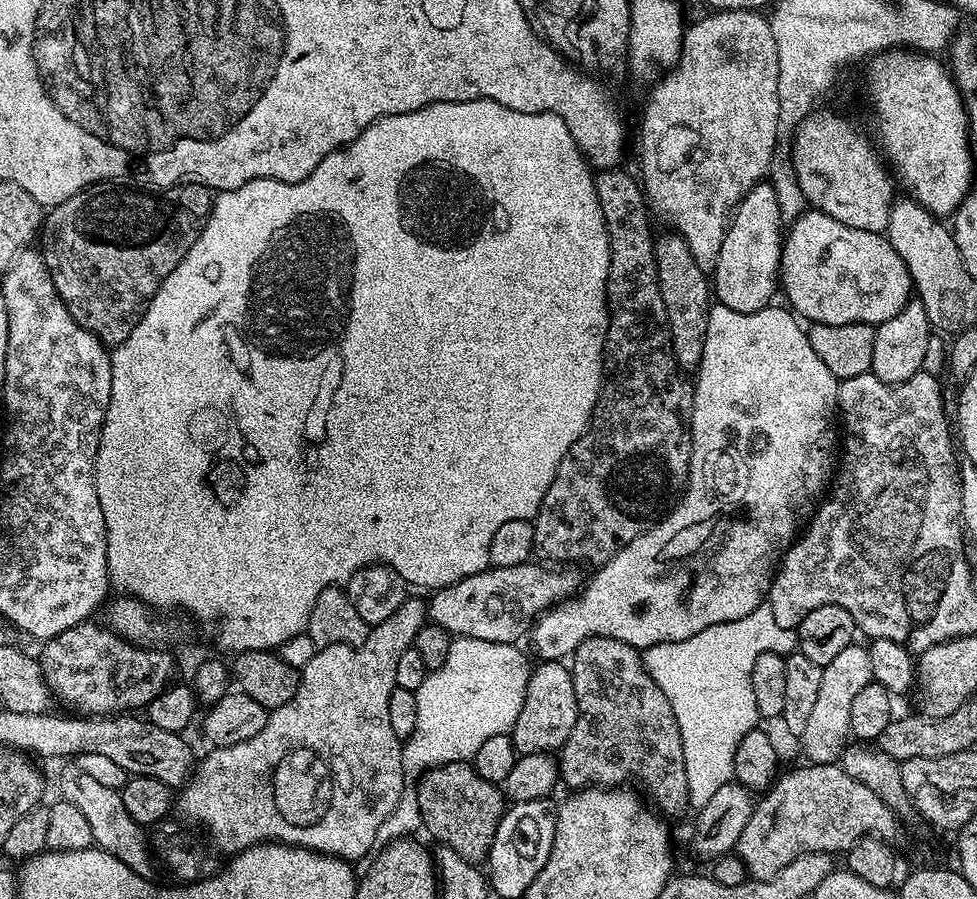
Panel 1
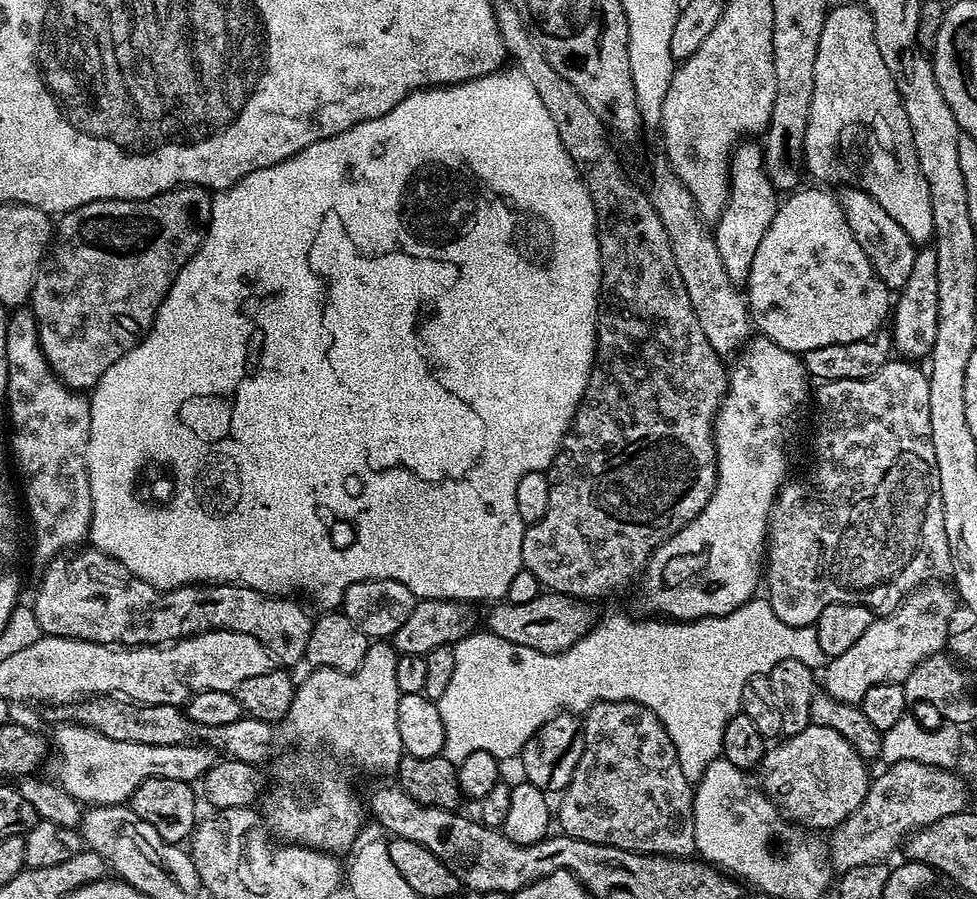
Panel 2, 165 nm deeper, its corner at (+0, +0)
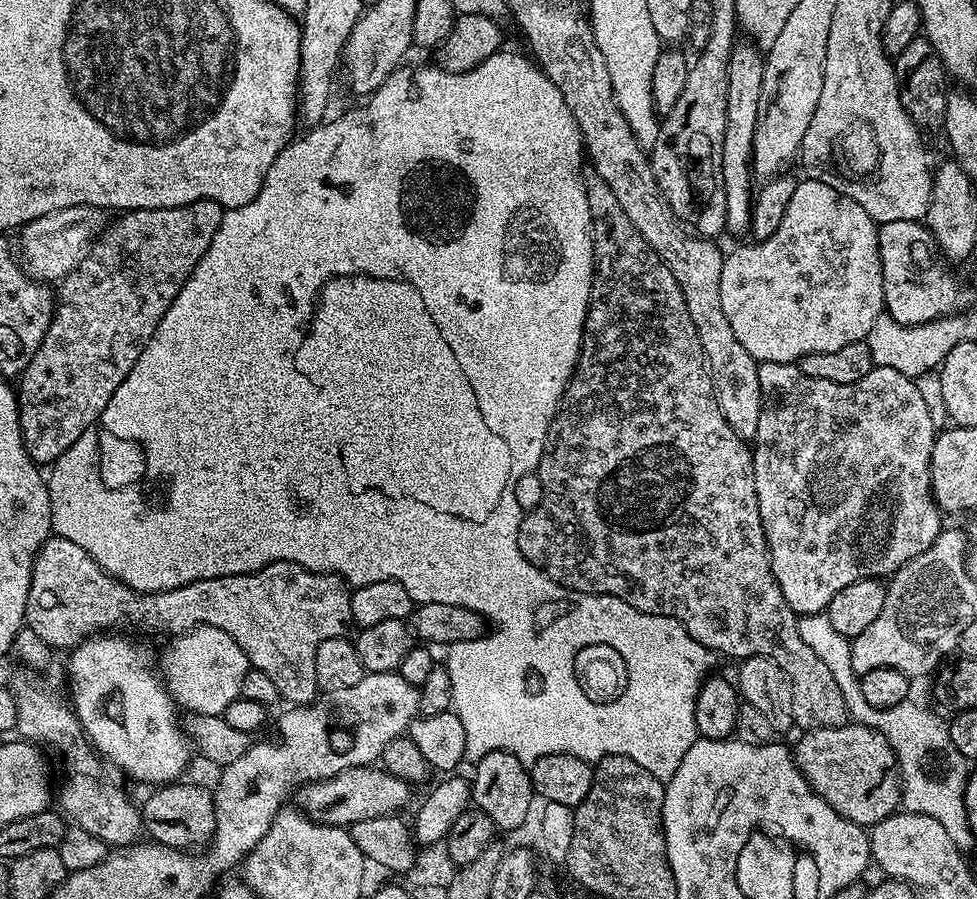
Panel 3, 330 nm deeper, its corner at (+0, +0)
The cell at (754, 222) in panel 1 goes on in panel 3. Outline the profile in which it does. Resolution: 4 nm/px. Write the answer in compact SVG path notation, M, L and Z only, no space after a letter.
M733 43L730 66L726 78L726 134L722 138L722 186L726 186L725 229L740 236L752 226L752 202L754 199L754 173L752 151L754 130L758 126L758 94L762 94L762 74L765 53L755 43Z

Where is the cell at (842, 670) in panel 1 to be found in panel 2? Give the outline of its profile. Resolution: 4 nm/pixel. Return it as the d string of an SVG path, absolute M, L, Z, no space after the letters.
M929 582L909 592L891 612L880 614L873 619L870 626L862 633L858 642L850 646L850 650L831 657L823 669L822 688L827 695L832 696L838 702L859 705L861 698L870 690L870 686L879 684L903 684L904 680L912 672L914 667L924 659L930 658L936 652L944 652L950 633L953 631L952 615L958 608L958 597L951 587L947 588L944 582Z

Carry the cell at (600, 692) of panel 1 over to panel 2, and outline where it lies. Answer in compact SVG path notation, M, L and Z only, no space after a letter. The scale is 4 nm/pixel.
M601 700L582 716L582 747L578 766L563 792L559 793L559 831L563 835L614 846L627 852L644 852L647 856L688 858L695 853L692 818L693 781L682 774L674 746L660 720L648 708L631 700Z

